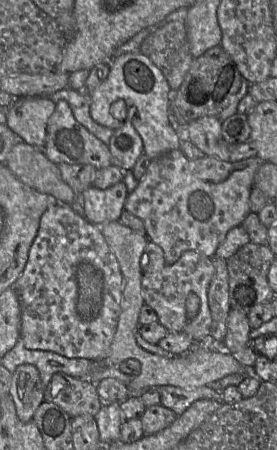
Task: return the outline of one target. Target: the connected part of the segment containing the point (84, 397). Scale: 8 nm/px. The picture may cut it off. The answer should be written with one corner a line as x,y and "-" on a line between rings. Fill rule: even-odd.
61,372
45,387
44,399
57,404
71,418
85,414
95,417
102,407
96,384

